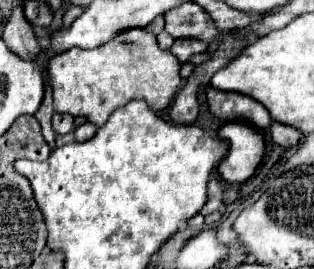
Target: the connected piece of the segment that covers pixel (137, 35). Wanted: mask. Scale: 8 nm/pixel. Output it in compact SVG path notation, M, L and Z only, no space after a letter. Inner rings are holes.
M144 27L120 31L112 41L96 49L72 47L48 61L48 77L54 95L54 111L82 115L102 127L108 117L132 99L144 99L152 111L166 109L176 95L180 79L180 63L195 54L206 52L208 44L197 39L177 39L170 51L158 49L156 35ZM174 55L178 59L174 59ZM178 60L180 63L178 63Z

